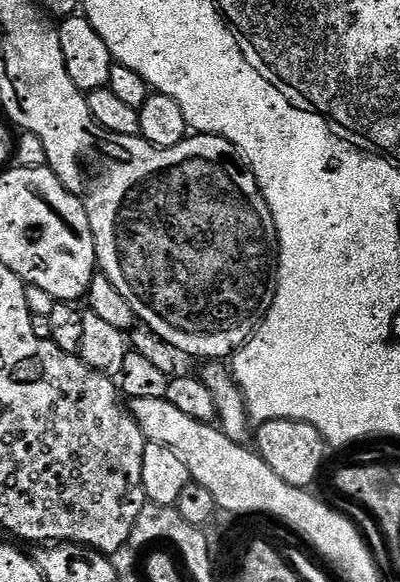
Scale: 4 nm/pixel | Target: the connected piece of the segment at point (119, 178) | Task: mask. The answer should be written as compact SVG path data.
M201 133L199 135L189 135L185 137L182 143L178 143L178 147L154 147L145 137L131 137L130 135L114 135L107 134L103 138L105 141L100 145L100 153L104 156L104 166L100 169L100 178L93 183L88 189L88 194L83 194L84 210L90 219L90 231L94 235L94 247L96 248L96 259L98 262L99 272L105 273L110 279L110 283L114 283L114 287L118 287L118 291L122 291L122 295L126 299L126 303L130 303L130 307L136 312L137 322L143 328L154 331L154 335L158 335L162 339L166 339L166 343L170 343L170 347L176 349L177 354L188 357L204 357L203 359L228 359L233 356L246 342L256 328L260 326L261 321L268 316L270 307L274 303L274 295L276 294L276 285L280 281L280 237L276 234L276 224L274 223L274 215L270 211L270 207L266 203L266 199L262 195L260 185L256 181L256 177L252 173L252 167L240 155L240 150L236 146L231 145L226 139L221 137L213 137L210 133Z

